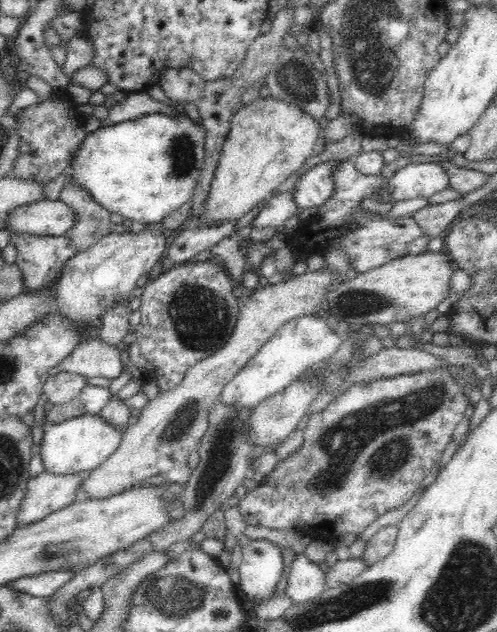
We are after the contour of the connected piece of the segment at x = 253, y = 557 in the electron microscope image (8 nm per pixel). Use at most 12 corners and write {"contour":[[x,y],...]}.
{"contour":[[269,540],[242,548],[241,596],[268,601],[284,568]]}

